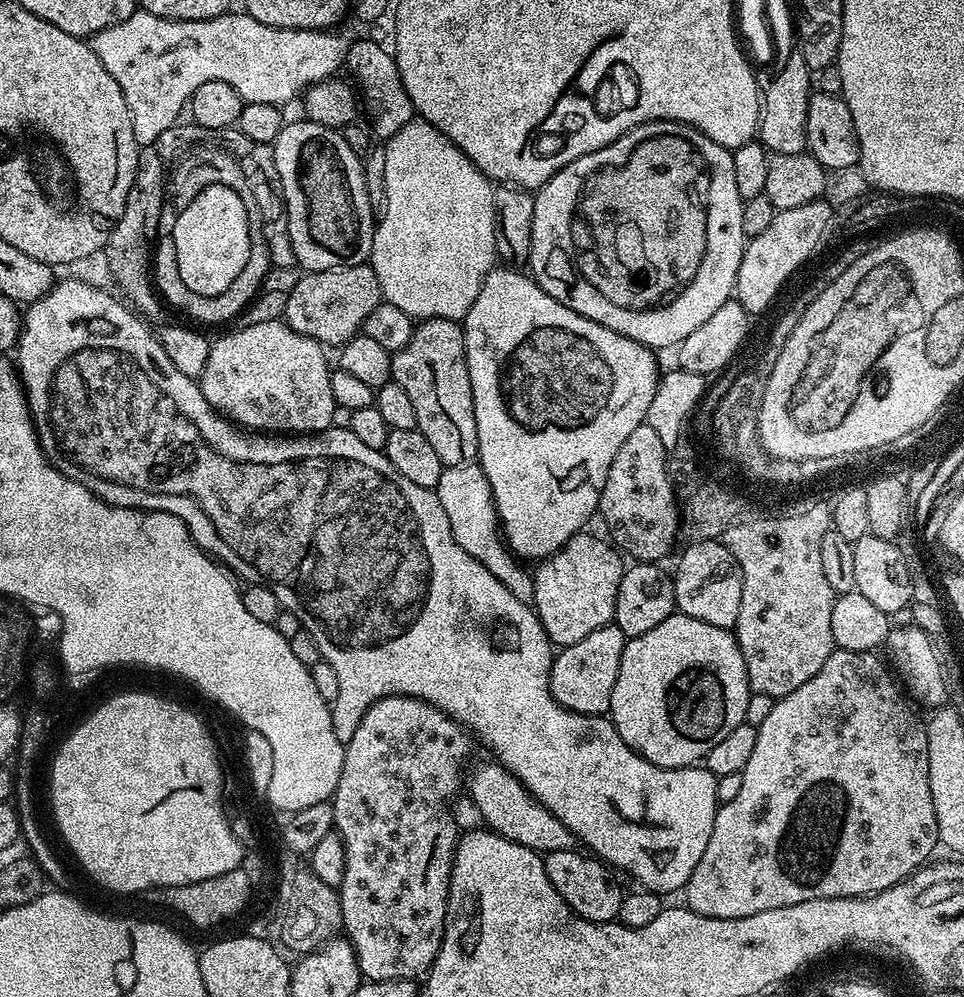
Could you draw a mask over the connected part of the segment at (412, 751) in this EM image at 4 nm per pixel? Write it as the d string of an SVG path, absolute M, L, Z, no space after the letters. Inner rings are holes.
M383 696L375 700L362 714L362 720L358 722L358 730L344 744L344 761L342 762L342 774L338 778L336 792L332 795L331 805L334 810L334 830L342 838L346 850L346 874L342 874L342 882L338 889L340 893L340 922L343 935L352 943L354 954L358 958L361 977L365 981L370 980L407 980L419 977L427 973L431 968L434 958L440 949L440 943L444 937L444 923L446 922L446 910L448 909L448 883L452 877L453 845L447 844L454 828L451 823L440 824L440 819L445 819L446 808L440 805L440 792L448 792L460 784L460 775L464 772L464 763L472 752L473 737L469 735L463 724L447 716L442 710L438 710L433 704L427 704L418 696Z

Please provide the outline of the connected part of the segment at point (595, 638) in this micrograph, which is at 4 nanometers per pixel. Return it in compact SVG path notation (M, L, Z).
M607 624L594 634L586 634L582 642L563 645L555 653L548 679L552 697L566 710L587 716L608 716L614 682L618 682L618 666L622 666L622 650L626 638L615 624Z

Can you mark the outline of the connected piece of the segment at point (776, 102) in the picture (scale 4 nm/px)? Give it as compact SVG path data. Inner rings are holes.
M796 50L792 52L792 57L762 84L762 99L760 101L760 126L758 129L759 143L768 149L769 153L778 154L798 154L808 147L806 138L806 110L814 91L814 73L806 66L806 58Z

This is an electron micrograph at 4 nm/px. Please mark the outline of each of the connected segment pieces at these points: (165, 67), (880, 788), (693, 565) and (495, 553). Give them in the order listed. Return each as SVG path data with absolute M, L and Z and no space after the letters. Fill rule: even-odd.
M138 10L134 14L130 14L130 18L126 18L126 22L118 22L114 26L106 26L101 32L97 32L91 37L90 43L94 54L98 54L98 62L102 62L102 66L106 66L106 74L110 74L110 78L114 78L114 82L118 82L118 86L122 90L122 94L126 98L126 106L130 110L130 118L134 126L134 138L137 145L155 145L159 136L164 136L176 124L176 119L180 116L180 111L185 111L186 105L191 101L194 90L198 90L198 86L203 86L206 82L226 82L226 86L234 86L234 90L238 90L241 100L245 104L250 102L266 102L267 104L275 104L277 106L285 106L292 99L303 94L311 84L317 84L323 80L331 80L337 75L336 72L345 67L347 58L347 50L350 43L349 37L344 37L342 33L336 32L340 30L325 30L323 28L279 28L278 26L266 26L266 22L258 22L258 18L248 15L243 10L229 10L223 12L220 16L215 16L209 20L167 20L161 16L155 16L149 12Z
M836 648L830 658L826 658L822 670L810 678L810 682L779 697L773 703L776 705L765 714L764 721L756 728L754 754L750 754L750 762L746 762L742 772L742 790L738 790L738 795L731 802L717 807L714 830L710 830L710 842L706 842L706 851L702 858L698 858L698 866L694 866L694 874L690 874L688 879L686 904L692 911L710 918L746 918L750 914L762 914L762 910L794 906L818 898L874 896L877 892L900 884L907 876L929 863L931 856L928 855L938 848L940 835L938 818L934 814L934 798L930 794L928 729L922 716L920 720L919 714L912 709L913 701L902 691L889 665L884 665L876 655L875 651L855 652Z
M697 540L680 556L674 571L674 594L677 609L698 622L710 622L710 626L735 629L738 622L738 606L742 606L742 570L720 540Z
M479 463L445 468L434 491L438 502L442 502L442 510L446 510L454 542L462 546L470 558L482 562L482 566L486 566L486 570L490 570L490 574L494 574L494 578L498 578L498 582L502 582L502 586L506 586L506 590L510 590L518 602L535 605L533 573L524 569L527 567L509 552L504 543L500 520L496 517L496 504L492 501L490 482L486 482Z

